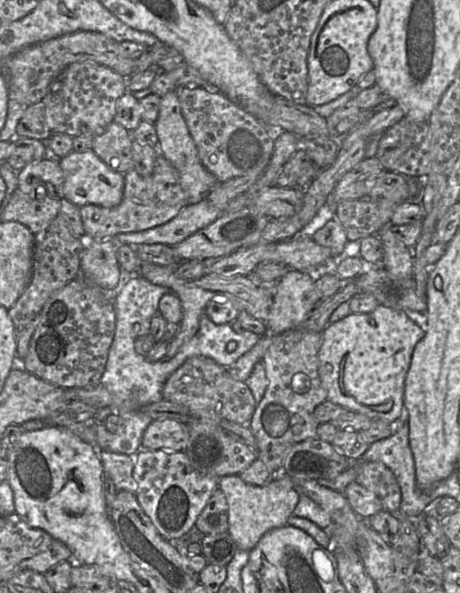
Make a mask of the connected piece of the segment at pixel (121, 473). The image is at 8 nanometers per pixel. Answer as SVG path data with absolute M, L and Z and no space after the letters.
M106 450L101 452L100 460L105 473L113 480L118 491L125 490L136 493L137 483L133 476L135 458L136 455L114 453Z

